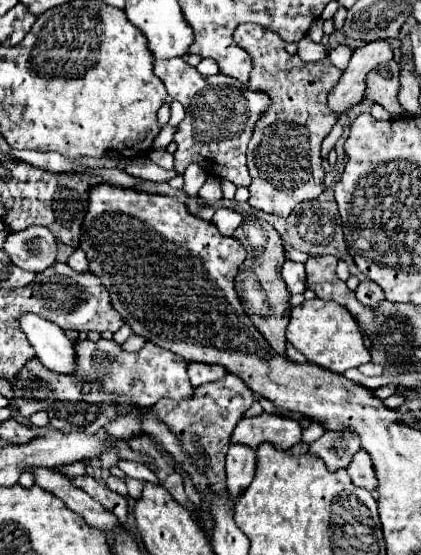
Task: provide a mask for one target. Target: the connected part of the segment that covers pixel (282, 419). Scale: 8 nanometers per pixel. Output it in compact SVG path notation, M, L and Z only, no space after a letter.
M261 413L257 417L243 417L231 435L231 443L245 443L253 449L269 441L279 449L291 449L301 441L303 427L299 421L281 413Z

